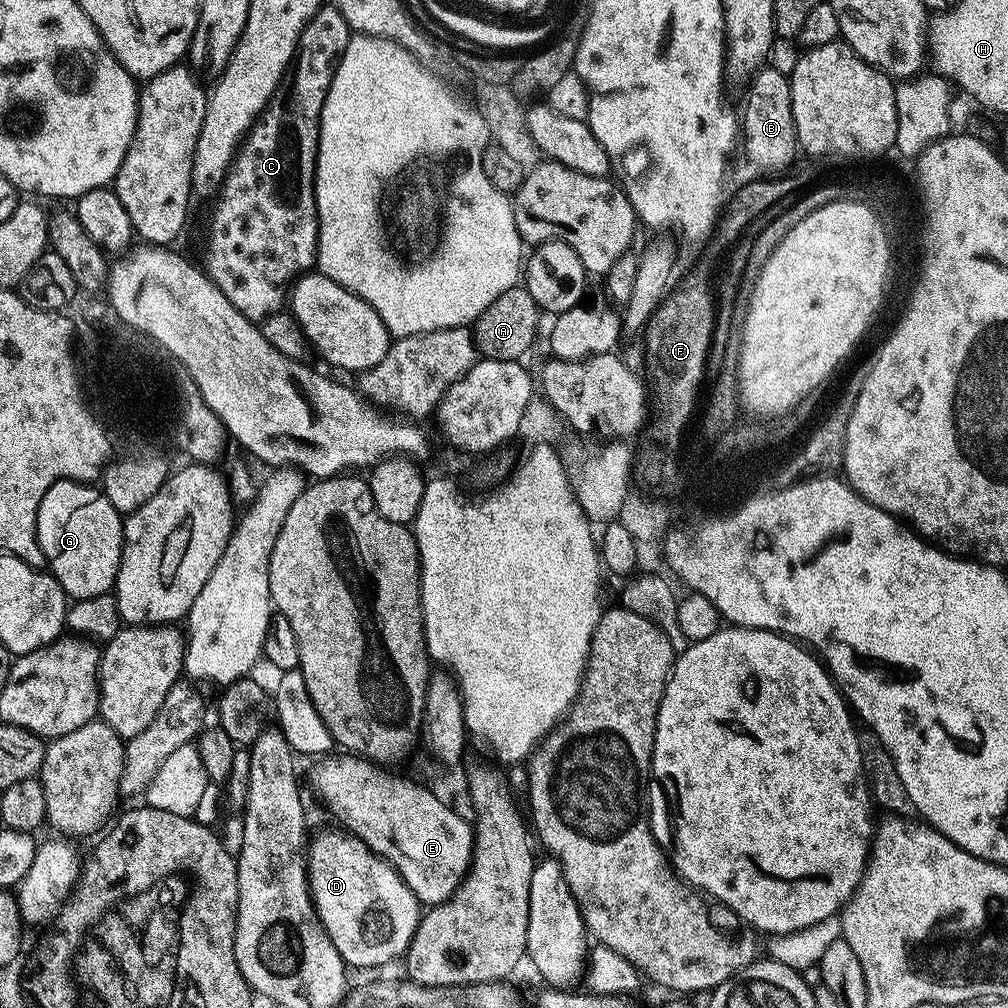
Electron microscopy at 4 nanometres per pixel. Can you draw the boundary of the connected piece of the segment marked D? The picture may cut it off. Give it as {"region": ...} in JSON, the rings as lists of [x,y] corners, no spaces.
{"region":[[[347,830],[320,832],[311,837],[306,848],[306,884],[310,889],[313,907],[324,933],[334,942],[345,965],[356,968],[376,968],[405,955],[420,925],[422,905],[414,893],[404,885],[404,879],[381,856],[370,851],[357,836]]]}

